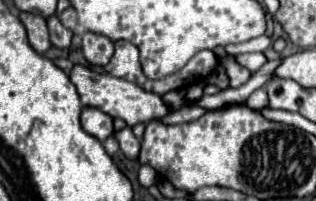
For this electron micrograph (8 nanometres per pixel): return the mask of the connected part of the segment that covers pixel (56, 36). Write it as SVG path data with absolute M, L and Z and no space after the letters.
M50 16L50 18L48 18L48 28L50 28L50 42L52 42L56 48L70 48L72 30L64 28L56 16Z

